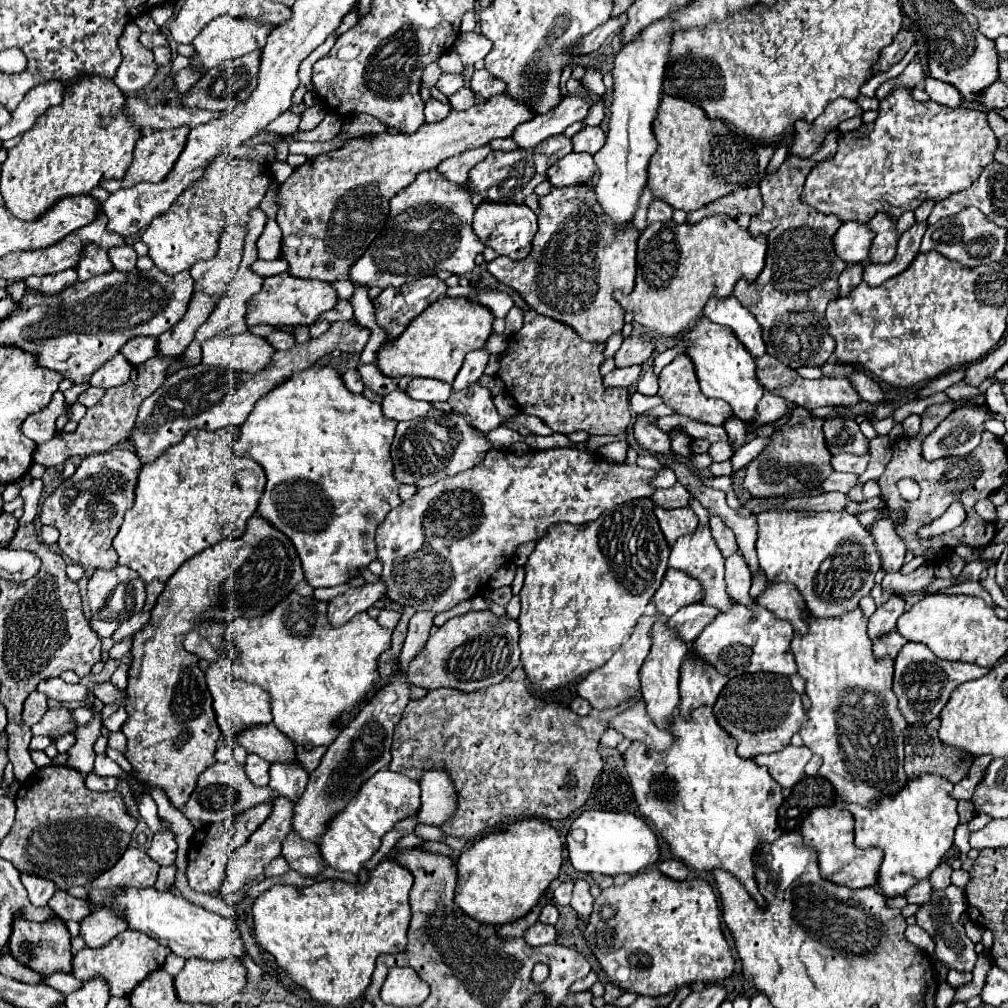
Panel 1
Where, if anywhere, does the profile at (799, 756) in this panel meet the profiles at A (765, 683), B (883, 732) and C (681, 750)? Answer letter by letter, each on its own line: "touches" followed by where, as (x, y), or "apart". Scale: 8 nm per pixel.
A: touches (771, 752)
B: touches (809, 749)
C: touches (769, 773)

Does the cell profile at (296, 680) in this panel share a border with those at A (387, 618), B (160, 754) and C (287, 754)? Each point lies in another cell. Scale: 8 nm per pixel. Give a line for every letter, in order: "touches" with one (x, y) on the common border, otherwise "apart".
A: touches (382, 625)
B: touches (264, 613)
C: touches (283, 733)

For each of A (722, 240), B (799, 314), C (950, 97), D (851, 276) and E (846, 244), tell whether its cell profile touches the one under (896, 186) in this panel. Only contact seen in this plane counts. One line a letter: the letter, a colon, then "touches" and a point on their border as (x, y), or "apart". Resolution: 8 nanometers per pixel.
A: apart
B: touches (805, 180)
C: touches (944, 105)
D: apart
E: touches (854, 221)

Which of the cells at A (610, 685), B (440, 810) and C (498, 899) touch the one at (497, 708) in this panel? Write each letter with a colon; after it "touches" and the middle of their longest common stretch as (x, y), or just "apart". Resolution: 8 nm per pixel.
A: touches (617, 704)
B: touches (454, 786)
C: touches (511, 825)

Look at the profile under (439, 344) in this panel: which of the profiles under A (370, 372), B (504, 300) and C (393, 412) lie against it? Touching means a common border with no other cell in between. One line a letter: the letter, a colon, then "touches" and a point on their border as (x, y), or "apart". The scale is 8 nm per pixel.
A: touches (389, 375)
B: touches (482, 305)
C: apart

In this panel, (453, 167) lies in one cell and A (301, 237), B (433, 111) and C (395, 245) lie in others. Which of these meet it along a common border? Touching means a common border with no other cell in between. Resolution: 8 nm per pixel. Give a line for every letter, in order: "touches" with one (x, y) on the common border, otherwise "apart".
A: touches (461, 153)
B: apart
C: touches (448, 179)

